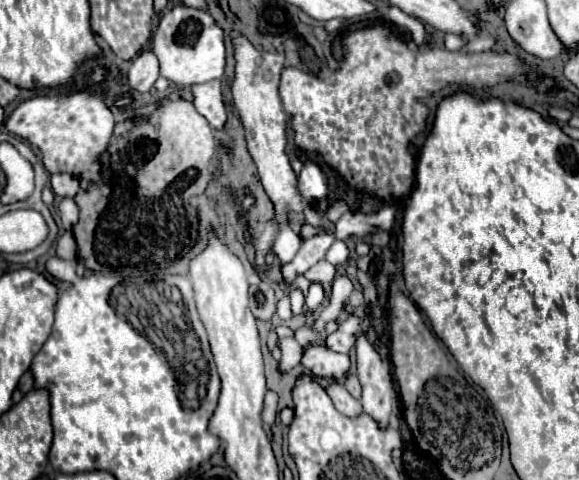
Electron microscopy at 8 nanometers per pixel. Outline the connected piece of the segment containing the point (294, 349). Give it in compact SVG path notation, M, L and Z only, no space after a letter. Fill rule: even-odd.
M283 338L283 340L279 340L279 348L283 352L283 356L279 360L279 368L283 372L289 372L301 360L301 346L295 340L291 340L291 338Z

